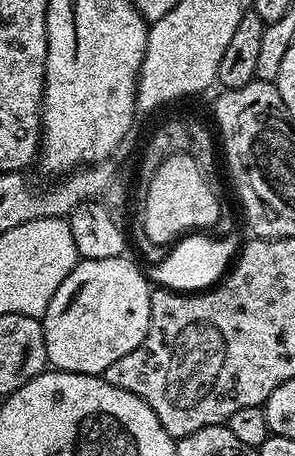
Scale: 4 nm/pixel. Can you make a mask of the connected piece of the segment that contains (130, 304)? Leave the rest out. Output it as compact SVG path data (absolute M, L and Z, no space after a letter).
M127 255L97 260L81 259L62 286L58 286L42 317L48 364L53 369L99 376L104 373L106 366L110 366L110 362L118 362L118 358L133 352L146 338L150 326L152 288L149 277L145 273L143 276L139 266L128 259Z

